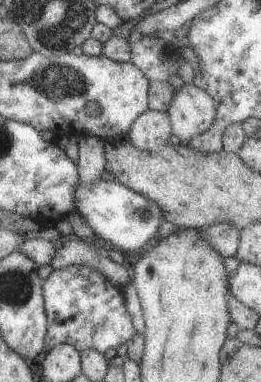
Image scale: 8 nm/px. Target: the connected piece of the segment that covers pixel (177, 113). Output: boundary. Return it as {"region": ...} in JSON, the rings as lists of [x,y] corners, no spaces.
{"region":[[[193,82],[184,83],[172,95],[167,115],[171,134],[180,140],[190,140],[209,129],[215,120],[215,102],[205,90]]]}

